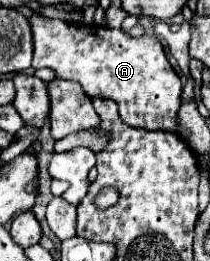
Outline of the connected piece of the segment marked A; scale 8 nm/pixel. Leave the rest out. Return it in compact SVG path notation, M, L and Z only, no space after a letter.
M33 16L31 28L35 34L35 70L53 68L59 78L79 82L89 98L103 96L115 100L123 122L133 128L177 132L177 110L181 106L183 86L153 32L133 38L123 30L111 30L97 24L85 26L43 16Z

